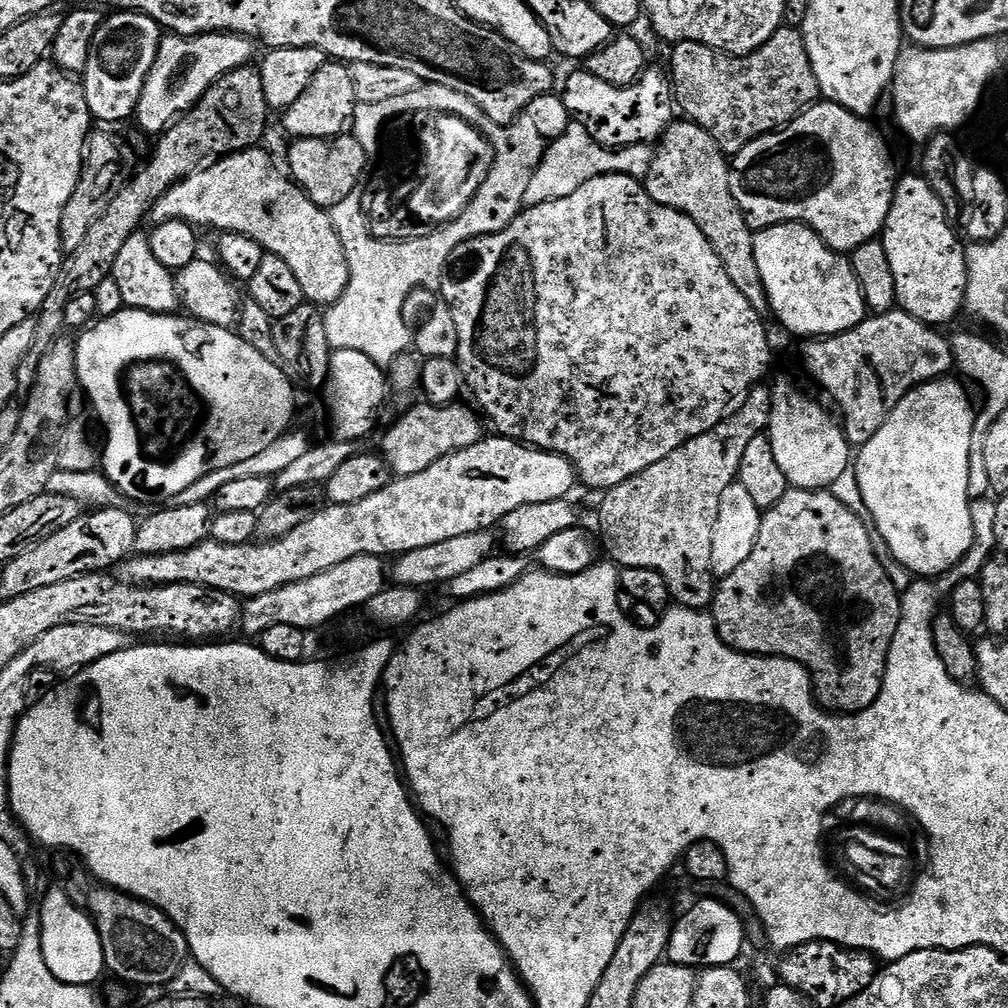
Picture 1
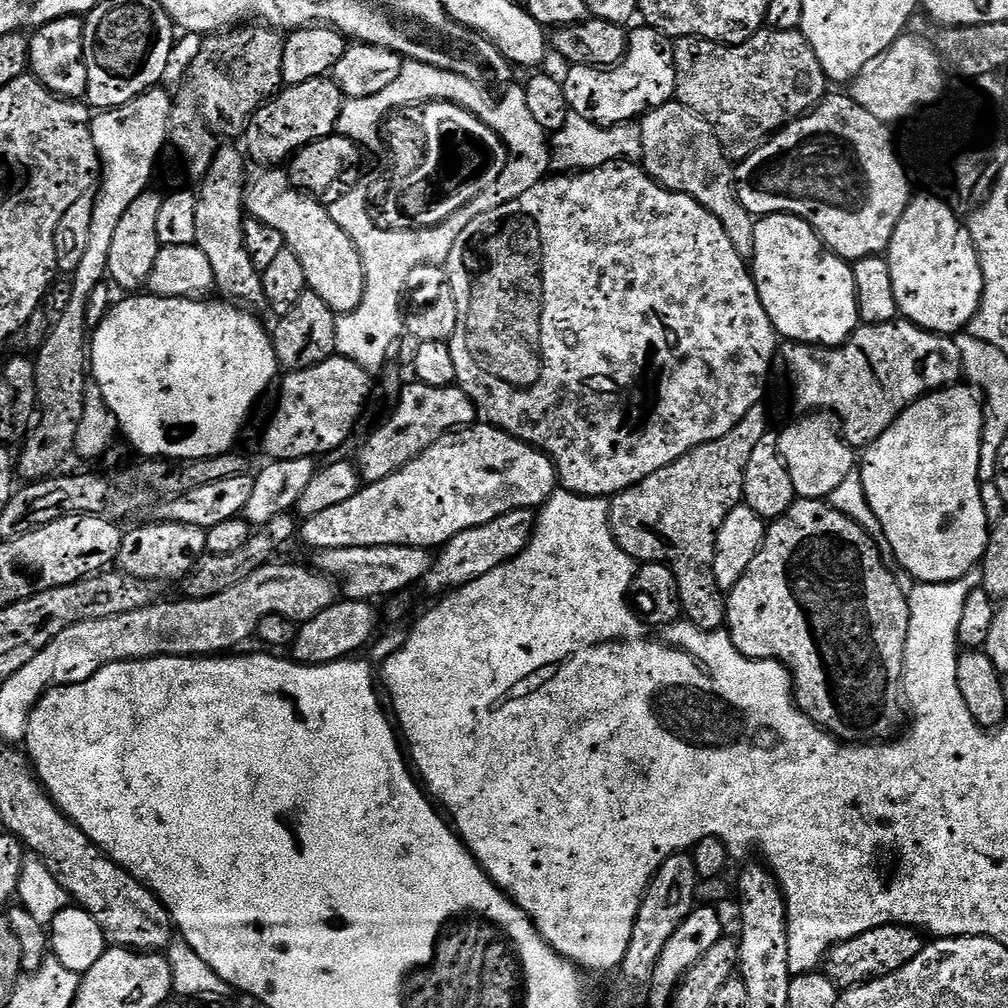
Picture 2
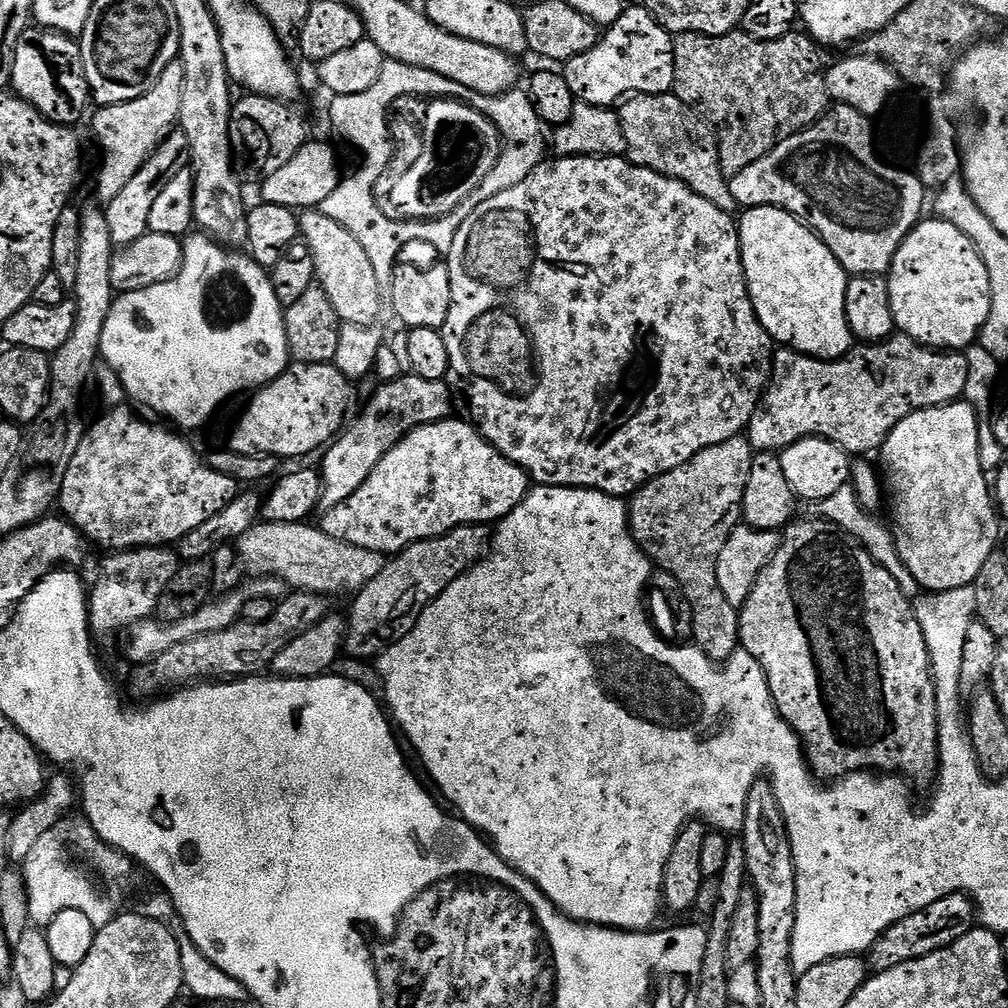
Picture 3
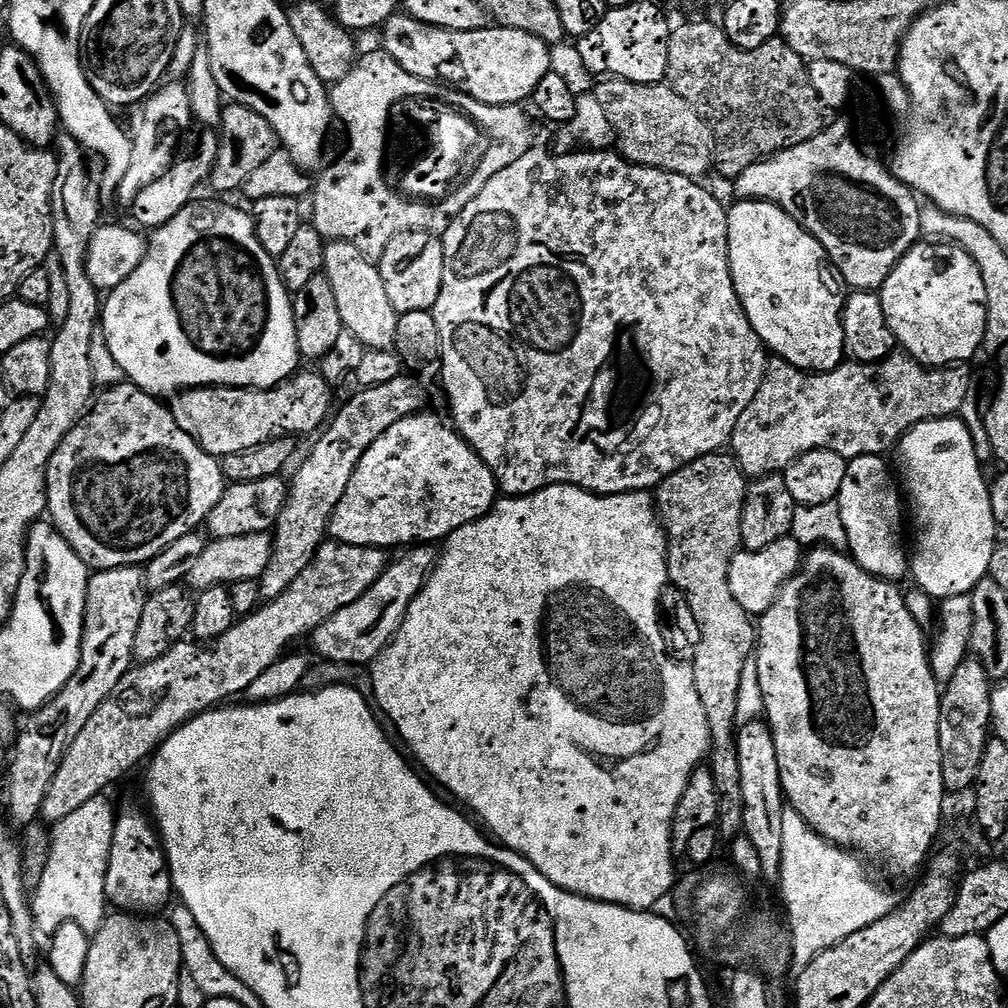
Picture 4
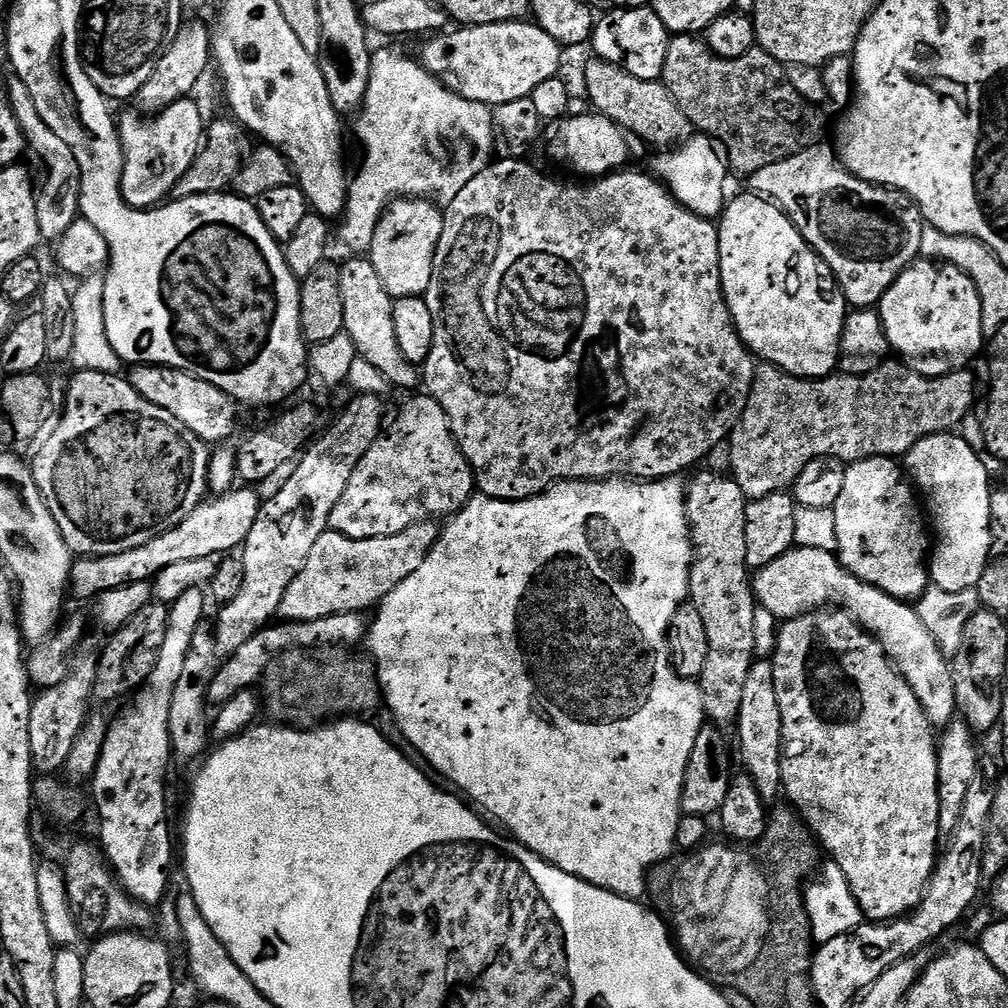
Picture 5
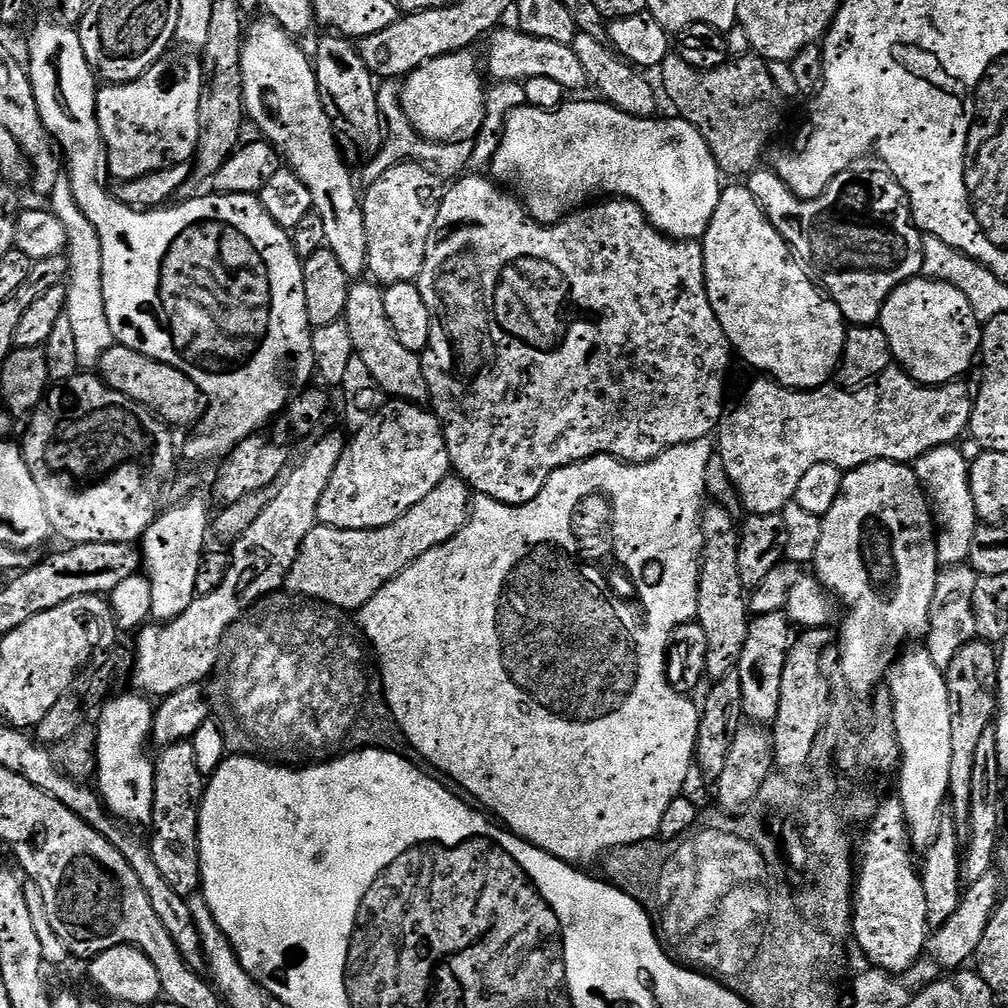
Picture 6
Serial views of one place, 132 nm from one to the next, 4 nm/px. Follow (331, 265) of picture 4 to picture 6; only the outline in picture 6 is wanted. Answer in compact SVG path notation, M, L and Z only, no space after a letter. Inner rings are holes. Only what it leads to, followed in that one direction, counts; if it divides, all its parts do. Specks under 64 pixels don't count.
M353 283L348 295L348 305L344 311L343 321L350 326L350 338L355 355L366 362L366 367L376 380L380 390L389 397L409 402L424 402L429 399L424 365L421 357L415 352L406 350L402 342L394 334L390 322L386 318L384 305L384 288L379 283Z

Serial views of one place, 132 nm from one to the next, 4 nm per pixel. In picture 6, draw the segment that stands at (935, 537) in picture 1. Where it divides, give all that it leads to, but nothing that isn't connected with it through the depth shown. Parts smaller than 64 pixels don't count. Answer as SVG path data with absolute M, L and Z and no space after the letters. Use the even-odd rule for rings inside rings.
M947 444L941 448L922 454L914 467L920 479L920 487L928 493L932 515L936 522L936 549L941 565L955 566L968 559L970 548L974 546L974 534L978 517L972 493L972 473L969 457L959 452L959 447Z

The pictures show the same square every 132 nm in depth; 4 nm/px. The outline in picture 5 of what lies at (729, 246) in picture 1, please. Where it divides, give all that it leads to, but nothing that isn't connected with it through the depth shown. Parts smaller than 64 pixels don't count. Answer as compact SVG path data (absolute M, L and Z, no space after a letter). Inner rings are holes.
M592 58L584 68L584 88L596 107L593 109L599 115L610 117L625 133L653 144L656 150L671 149L687 140L690 135L688 115L660 80L634 78L634 74L630 74L625 68L619 68L617 64Z

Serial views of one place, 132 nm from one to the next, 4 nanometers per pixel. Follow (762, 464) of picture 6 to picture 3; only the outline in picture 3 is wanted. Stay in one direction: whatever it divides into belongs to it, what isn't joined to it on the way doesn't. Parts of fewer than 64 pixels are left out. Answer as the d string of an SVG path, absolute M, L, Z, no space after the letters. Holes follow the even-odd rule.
M893 334L887 340L881 340L878 344L870 344L867 346L853 347L852 351L842 360L817 360L814 356L803 356L801 352L793 352L791 348L783 346L775 349L772 357L772 378L768 382L768 387L763 396L760 397L760 405L754 410L754 414L750 418L746 435L753 453L758 452L775 452L789 448L794 442L804 440L808 436L819 436L822 440L828 440L831 444L837 444L839 448L844 449L849 454L868 454L864 452L879 453L880 447L886 442L886 438L890 434L890 430L894 430L894 426L898 426L898 422L902 422L902 418L906 418L910 414L914 414L918 410L926 410L927 408L937 408L943 404L957 403L963 397L966 390L966 377L970 374L970 366L968 365L968 357L960 350L937 350L935 348L926 348L916 340L911 340L909 336L903 334Z

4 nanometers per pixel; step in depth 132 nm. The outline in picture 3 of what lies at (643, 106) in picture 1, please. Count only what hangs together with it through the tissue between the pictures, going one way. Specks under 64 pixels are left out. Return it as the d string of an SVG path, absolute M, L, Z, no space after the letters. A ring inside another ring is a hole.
M643 6L625 7L622 18L603 29L600 40L586 54L578 54L563 65L562 74L570 94L581 104L611 109L625 98L639 94L668 94L674 82L676 41Z

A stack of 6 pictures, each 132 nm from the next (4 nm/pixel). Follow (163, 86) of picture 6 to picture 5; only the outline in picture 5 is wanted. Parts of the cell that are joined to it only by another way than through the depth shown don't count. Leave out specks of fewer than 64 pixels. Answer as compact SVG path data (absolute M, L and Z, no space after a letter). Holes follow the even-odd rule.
M185 98L155 113L148 120L132 116L122 124L122 167L118 172L120 197L132 208L151 210L167 201L176 183L190 170L206 140L206 120L195 104Z

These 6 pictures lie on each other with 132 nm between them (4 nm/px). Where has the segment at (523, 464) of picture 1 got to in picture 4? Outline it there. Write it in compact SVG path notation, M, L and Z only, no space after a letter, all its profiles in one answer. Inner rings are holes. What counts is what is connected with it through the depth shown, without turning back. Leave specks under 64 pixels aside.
M421 410L411 416L402 418L394 426L390 426L390 430L386 430L386 434L382 434L382 438L378 438L374 442L374 446L370 446L370 450L366 450L366 454L362 454L362 462L358 462L358 466L350 478L350 486L346 486L346 494L342 494L342 502L338 502L338 506L328 523L328 536L335 543L362 546L363 548L382 548L385 550L396 548L395 550L400 550L405 546L424 546L432 542L428 540L443 542L448 539L449 534L454 530L458 530L475 520L481 520L496 505L498 489L490 466L486 466L486 462L482 462L480 455L460 437L460 433L445 417L444 421L442 417L435 416L434 413L428 411Z

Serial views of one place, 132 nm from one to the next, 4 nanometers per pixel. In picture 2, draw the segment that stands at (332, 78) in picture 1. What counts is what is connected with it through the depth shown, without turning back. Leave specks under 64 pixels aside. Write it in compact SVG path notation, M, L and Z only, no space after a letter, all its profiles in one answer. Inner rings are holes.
M321 78L285 87L248 119L247 155L264 164L260 166L283 165L310 142L321 140L336 132L336 123L345 99L339 85L332 78Z

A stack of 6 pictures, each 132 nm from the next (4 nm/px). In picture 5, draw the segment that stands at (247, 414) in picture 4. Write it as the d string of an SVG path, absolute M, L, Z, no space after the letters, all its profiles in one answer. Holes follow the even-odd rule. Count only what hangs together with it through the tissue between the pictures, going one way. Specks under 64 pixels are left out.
M137 364L131 372L134 390L138 390L146 402L154 402L154 406L169 412L185 433L204 441L205 445L220 444L235 434L237 401L218 390L218 386L183 372L181 368L165 368L158 364Z

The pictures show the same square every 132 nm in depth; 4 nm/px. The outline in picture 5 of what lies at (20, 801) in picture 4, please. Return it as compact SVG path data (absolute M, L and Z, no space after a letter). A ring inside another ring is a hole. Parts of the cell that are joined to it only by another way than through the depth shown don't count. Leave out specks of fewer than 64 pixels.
M75 661L68 677L52 688L45 688L32 701L30 710L30 754L33 769L40 776L59 773L70 758L70 750L89 719L88 700L93 699L92 687L96 681L97 661Z

